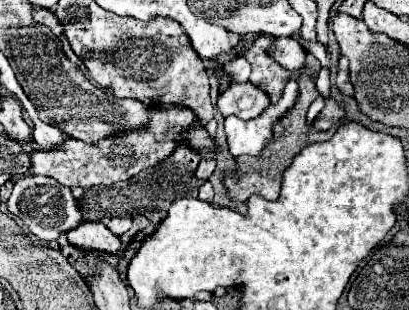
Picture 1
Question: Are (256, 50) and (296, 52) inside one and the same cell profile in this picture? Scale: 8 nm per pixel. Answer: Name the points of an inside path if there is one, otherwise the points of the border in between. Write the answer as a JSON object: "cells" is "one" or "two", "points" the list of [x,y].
{"cells":"two","points":[[276,38],[275,43],[269,49],[269,53],[275,61],[278,61],[286,70],[292,72]]}

